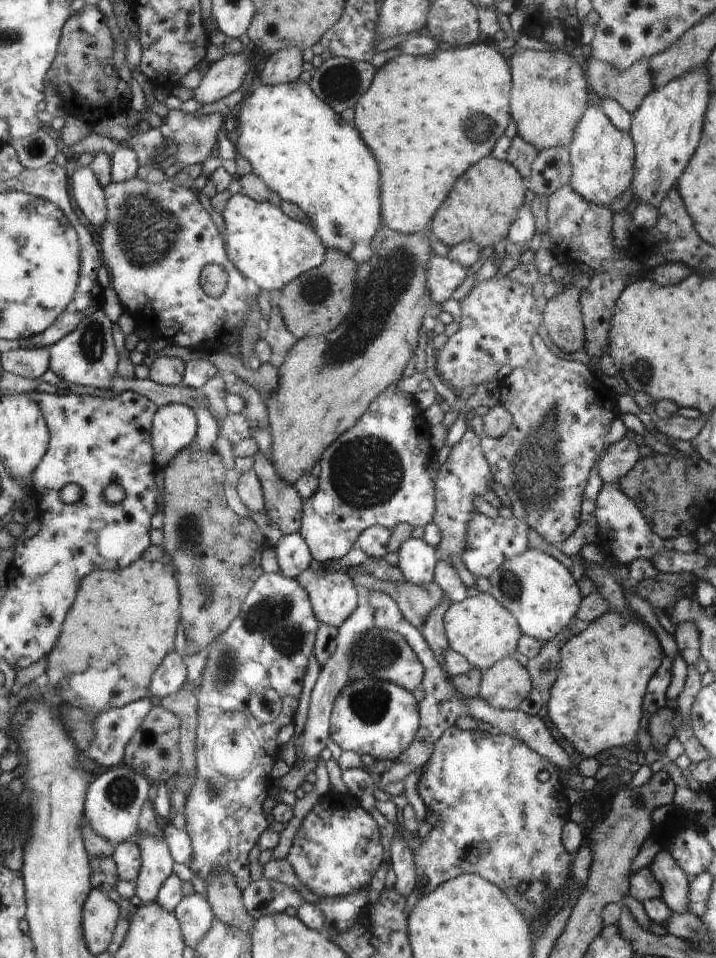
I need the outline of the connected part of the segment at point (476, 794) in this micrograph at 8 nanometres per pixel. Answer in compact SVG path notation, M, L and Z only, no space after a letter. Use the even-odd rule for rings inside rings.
M455 726L452 729L446 729L445 732L441 734L440 740L436 742L432 756L421 768L417 786L418 794L424 801L426 808L437 815L439 820L434 824L433 830L427 837L421 838L418 836L418 838L412 838L411 834L407 836L407 840L410 842L413 842L413 840L418 840L417 842L424 841L424 844L420 844L420 848L418 847L418 849L413 851L417 888L421 892L421 895L432 892L439 884L460 876L462 873L479 874L482 878L489 879L490 883L500 888L508 900L518 908L518 911L526 914L526 918L530 919L530 923L534 922L536 918L538 919L538 916L546 910L544 904L554 899L560 887L564 886L566 880L571 878L572 864L575 857L566 850L564 845L564 826L568 824L569 810L572 806L568 806L568 798L566 797L566 792L564 792L564 786L560 784L560 778L558 778L558 776L560 776L560 772L558 772L558 768L554 766L554 763L550 762L549 758L532 750L530 746L522 742L517 736L514 737L502 732L500 732L498 736L492 736L492 734L486 731L480 731L480 729L462 730ZM542 770L546 770L546 772L550 774L550 778L548 778L546 782L538 780L538 774L540 774ZM524 881L526 881L532 889L531 892L521 894L518 892L518 886L520 886L520 882Z

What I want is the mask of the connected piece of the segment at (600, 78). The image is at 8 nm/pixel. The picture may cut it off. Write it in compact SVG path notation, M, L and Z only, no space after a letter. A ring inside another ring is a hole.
M642 57L625 71L612 63L588 59L589 81L594 92L602 99L614 99L631 115L654 88L654 78L649 59Z

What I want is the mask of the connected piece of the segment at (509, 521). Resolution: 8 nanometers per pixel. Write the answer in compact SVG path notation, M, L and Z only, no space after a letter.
M478 513L477 517L472 518L472 521L469 522L468 532L466 532L466 548L461 558L464 566L475 577L492 576L494 569L500 568L506 561L528 550L528 529L529 524L525 519L504 518L500 515L491 518Z

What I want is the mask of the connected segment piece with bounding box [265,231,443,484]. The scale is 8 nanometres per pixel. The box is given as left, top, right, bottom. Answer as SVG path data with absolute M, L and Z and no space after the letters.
M398 231L385 233L382 244L378 252L372 253L371 258L358 265L357 278L356 278L356 304L353 306L352 313L349 314L349 318L345 323L342 323L333 330L332 333L328 333L320 337L304 337L297 339L296 344L289 350L285 357L284 362L278 369L278 387L270 392L270 396L265 399L265 405L269 419L267 420L269 430L272 435L271 440L271 463L277 468L278 474L287 482L294 484L303 474L310 473L316 463L318 463L322 456L325 454L325 450L337 440L346 430L352 428L367 412L370 404L384 390L386 390L392 382L396 382L400 378L400 374L404 372L404 366L406 362L410 360L416 344L418 344L418 330L420 330L420 324L422 324L422 318L424 314L430 314L434 318L437 318L438 314L443 311L443 306L433 301L432 295L428 289L428 263L435 254L430 247L430 241L424 236L406 235Z

